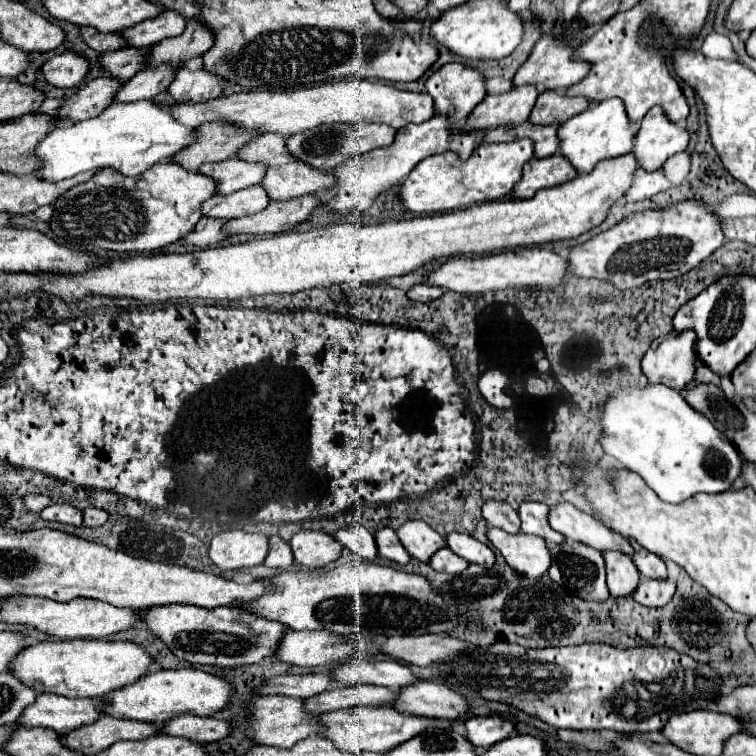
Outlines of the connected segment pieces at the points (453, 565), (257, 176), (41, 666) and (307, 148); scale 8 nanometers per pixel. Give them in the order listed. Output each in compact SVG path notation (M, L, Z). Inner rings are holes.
M443 547L443 549L439 549L439 551L431 557L429 565L431 565L435 571L443 571L443 573L459 575L461 571L467 569L469 563L463 561L459 555L455 555L449 547Z
M231 157L215 165L203 165L199 173L215 179L217 195L229 195L239 189L257 185L263 179L263 165L251 165L247 161Z
M73 639L73 641L43 641L21 649L11 663L13 673L23 685L37 693L55 693L63 697L103 697L131 681L143 677L149 671L151 657L135 643L105 641L105 639Z
M319 125L307 133L297 133L295 137L289 137L287 149L295 159L319 171L327 171L327 169L333 169L335 165L341 165L343 161L351 157L363 155L377 147L391 145L393 137L395 137L395 131L389 129L389 125L365 125L361 129L351 129L351 125Z

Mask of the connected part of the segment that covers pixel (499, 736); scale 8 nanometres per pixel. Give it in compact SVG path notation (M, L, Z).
M471 717L465 721L465 729L467 729L467 741L483 749L515 733L513 723L501 717Z

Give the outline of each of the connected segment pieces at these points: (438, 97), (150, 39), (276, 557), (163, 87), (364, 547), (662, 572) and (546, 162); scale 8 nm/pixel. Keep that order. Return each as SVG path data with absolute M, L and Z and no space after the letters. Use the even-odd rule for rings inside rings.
M449 63L435 71L425 81L425 91L435 101L435 113L445 115L451 127L465 121L467 115L485 99L481 73L461 63Z
M159 13L153 19L147 19L131 29L123 29L121 37L127 41L127 47L135 49L147 49L163 39L177 37L185 29L185 19L179 17L179 13Z
M273 535L269 537L269 553L263 561L267 567L277 567L277 569L287 569L293 563L293 553L289 543L285 543L281 537Z
M143 69L119 87L119 91L113 97L113 103L155 99L159 93L167 91L167 85L173 81L173 77L175 69Z
M353 523L353 525L345 527L345 529L339 529L335 533L335 539L343 547L351 549L363 561L373 561L377 557L375 537L363 525L359 525L359 523Z
M631 541L635 547L635 555L633 555L633 563L637 565L639 573L643 577L649 579L667 579L667 567L665 561L661 557L657 557L655 553L649 553L647 549L643 549L641 545L637 545L635 541Z
M563 155L531 159L523 167L519 183L513 187L513 199L531 199L539 189L555 187L571 179L575 179L575 169Z

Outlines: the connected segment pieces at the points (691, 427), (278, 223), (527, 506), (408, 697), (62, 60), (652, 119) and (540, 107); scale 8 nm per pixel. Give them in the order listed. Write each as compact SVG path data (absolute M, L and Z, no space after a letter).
M647 385L645 389L621 389L611 395L601 415L601 445L607 455L619 459L629 471L635 471L643 481L667 503L683 503L697 493L723 493L731 487L743 467L743 457L737 447L717 431L711 421L695 411L675 389L665 385Z
M303 195L291 201L271 201L267 209L263 209L263 213L229 221L223 225L223 231L229 237L245 235L245 233L251 235L283 233L303 223L317 205L319 205L317 195Z
M525 501L519 507L519 517L521 517L521 531L529 533L529 535L537 535L543 537L547 543L563 543L563 535L553 531L549 527L549 509L545 509L545 503L535 503L535 501Z
M417 681L401 687L389 707L403 715L429 719L459 719L467 713L463 695L433 681Z
M67 51L61 55L53 55L41 67L41 71L45 81L55 87L77 87L85 79L89 65L81 55Z
M649 109L635 135L633 155L641 169L657 171L665 159L687 149L689 133L685 127L667 121L663 109Z
M547 91L537 97L537 103L529 115L529 123L533 125L565 123L567 119L575 117L587 107L589 107L589 101L585 97L567 97L555 91Z

